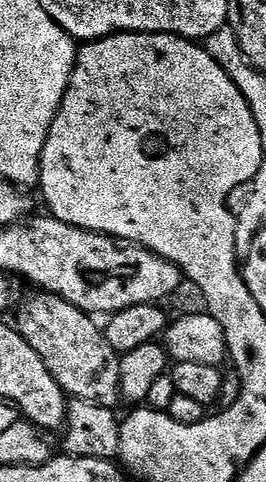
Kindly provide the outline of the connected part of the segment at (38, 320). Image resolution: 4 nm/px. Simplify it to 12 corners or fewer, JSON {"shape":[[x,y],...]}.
{"shape":[[52,292],[16,327],[67,397],[117,409],[120,356]]}

